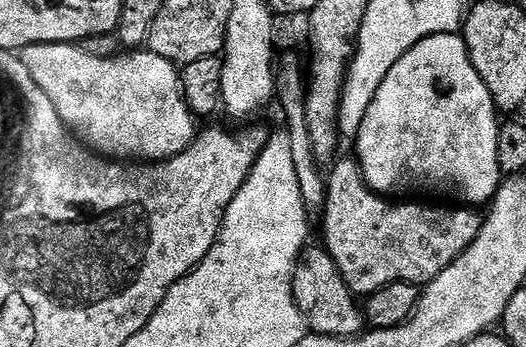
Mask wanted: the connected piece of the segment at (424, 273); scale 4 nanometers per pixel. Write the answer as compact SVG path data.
M335 159L326 181L326 209L320 221L326 253L336 262L344 282L350 291L359 297L373 297L380 289L391 286L425 286L435 280L445 268L480 234L484 219L481 211L470 206L442 206L433 208L430 204L393 204L393 199L371 190L362 176L357 159Z

